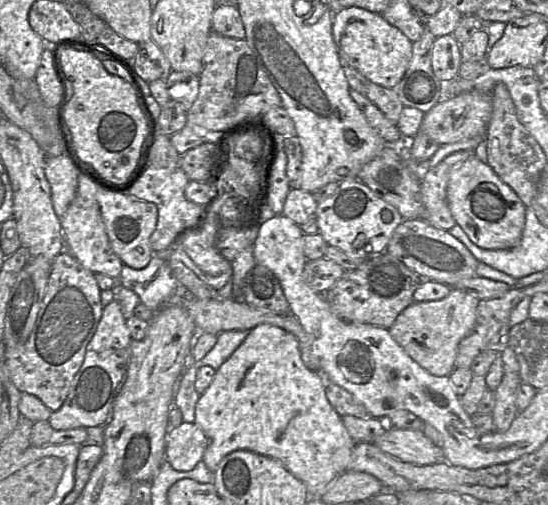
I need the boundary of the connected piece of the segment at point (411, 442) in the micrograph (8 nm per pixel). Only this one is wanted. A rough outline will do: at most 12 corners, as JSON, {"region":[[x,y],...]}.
{"region":[[390,427],[374,441],[413,465],[444,461],[422,431]]}

